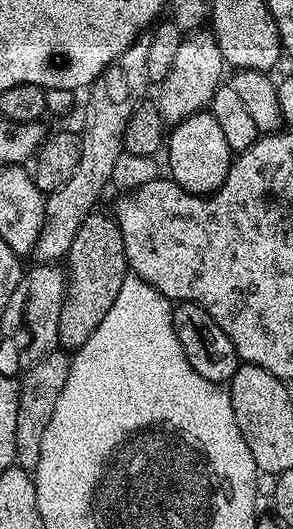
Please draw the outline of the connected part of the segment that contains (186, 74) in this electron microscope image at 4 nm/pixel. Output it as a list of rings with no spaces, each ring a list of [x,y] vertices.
[[[211,30],[187,33],[180,41],[178,55],[176,55],[174,62],[170,66],[170,74],[166,74],[166,78],[159,85],[160,100],[158,99],[158,107],[163,123],[168,126],[175,126],[196,112],[205,111],[211,105],[214,98],[214,90],[218,90],[225,79],[224,72],[226,76],[226,65],[222,58],[222,50],[218,50],[216,35]]]

